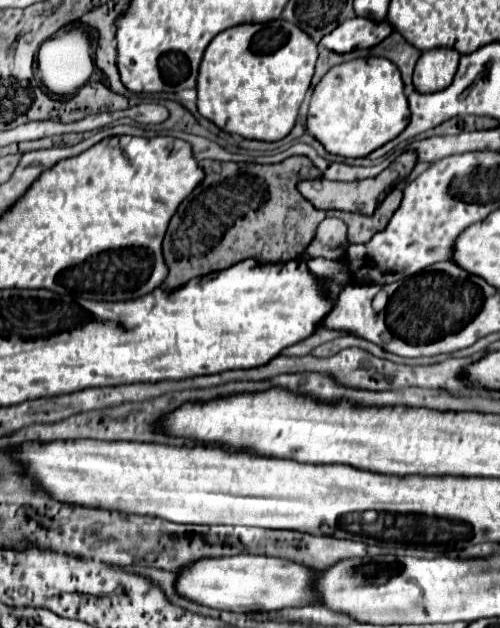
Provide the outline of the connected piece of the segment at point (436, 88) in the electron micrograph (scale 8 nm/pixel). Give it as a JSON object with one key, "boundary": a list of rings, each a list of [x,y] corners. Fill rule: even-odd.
{"boundary":[[[450,48],[428,50],[420,56],[414,70],[414,88],[418,92],[440,92],[452,84],[452,78],[458,68],[460,54]]]}

